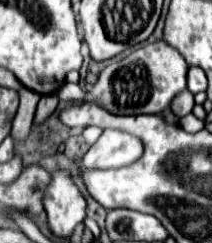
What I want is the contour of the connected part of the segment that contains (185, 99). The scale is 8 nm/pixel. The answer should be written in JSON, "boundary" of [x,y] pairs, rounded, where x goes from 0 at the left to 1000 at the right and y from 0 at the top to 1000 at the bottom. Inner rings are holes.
{"boundary":[[[887,366],[858,374],[858,383],[840,383],[840,391],[802,416],[802,449],[811,449],[811,465],[840,473],[840,481],[887,473],[887,465],[906,457],[906,440],[915,440],[915,391],[906,391]]]}

